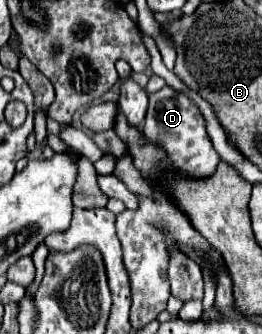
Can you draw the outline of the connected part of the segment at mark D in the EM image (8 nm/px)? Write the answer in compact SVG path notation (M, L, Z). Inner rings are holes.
M168 85L150 95L150 105L142 131L146 139L160 143L166 149L168 163L172 163L184 175L192 175L192 177L212 175L220 161L220 155L216 153L210 135L206 131L206 123L200 109L188 99L188 95L174 91Z

